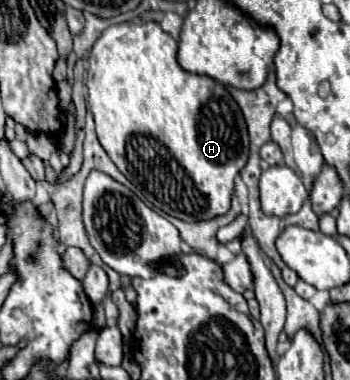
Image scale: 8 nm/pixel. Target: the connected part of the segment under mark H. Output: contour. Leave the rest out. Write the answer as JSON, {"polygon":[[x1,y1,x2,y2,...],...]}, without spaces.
{"polygon":[[123,22,123,24,109,26,107,30,103,30,99,40,93,44,93,50,91,50,91,56,89,56,89,64,87,64,87,82,85,82,85,86,89,90,89,108,91,108,93,118,95,118,97,138,99,138,101,146,105,148,109,158,115,162,115,166,145,196,147,202,151,202,155,208,163,210,165,214,169,214,173,218,179,218,179,220,185,220,185,222,211,220,213,216,223,216,225,212,229,212,229,204,231,204,233,188,235,188,235,176,245,168,245,164,249,160,249,132,247,132,247,124,245,124,245,118,241,114,241,108,237,106,237,102,233,100,233,96,227,92,227,88,223,84,219,84,217,80,213,80,209,76,191,74,191,72,183,70,177,64,177,42,171,38,171,34,163,32,157,22,145,22,145,24]]}

